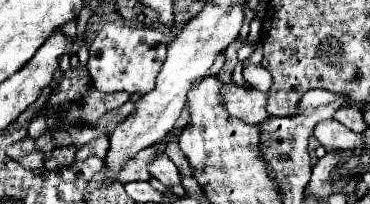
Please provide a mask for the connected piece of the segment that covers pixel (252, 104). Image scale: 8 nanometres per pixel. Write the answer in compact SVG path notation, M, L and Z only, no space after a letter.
M230 81L224 85L222 97L228 107L228 113L244 119L246 123L260 125L262 121L268 119L268 113L266 113L268 93L258 93L258 89L246 89Z

